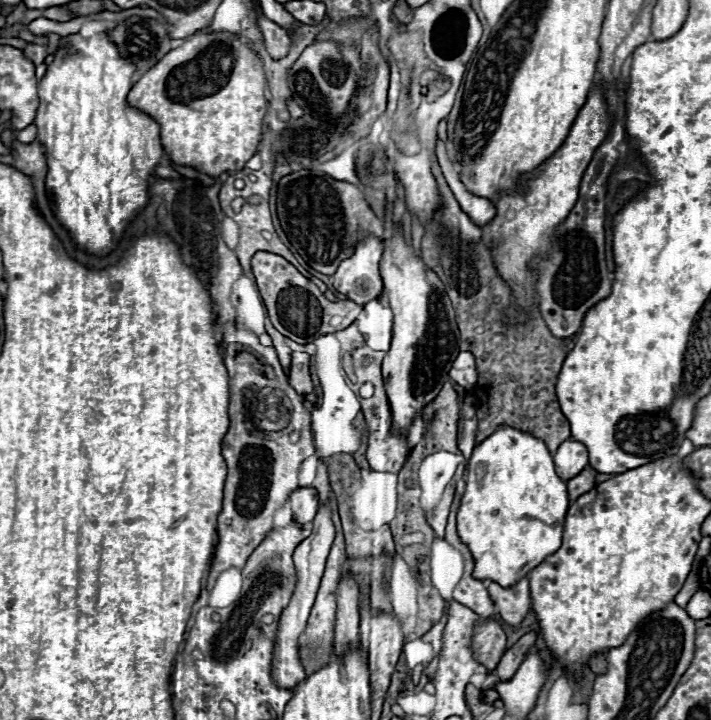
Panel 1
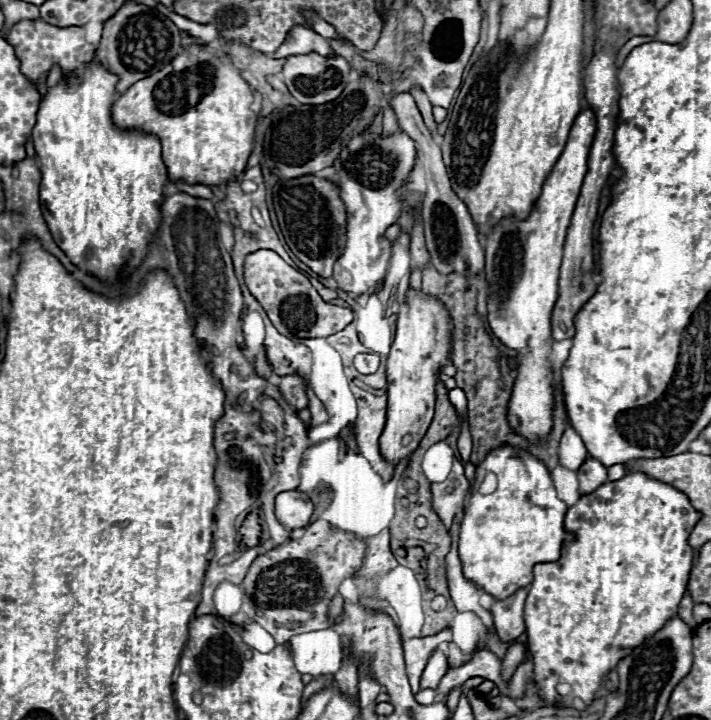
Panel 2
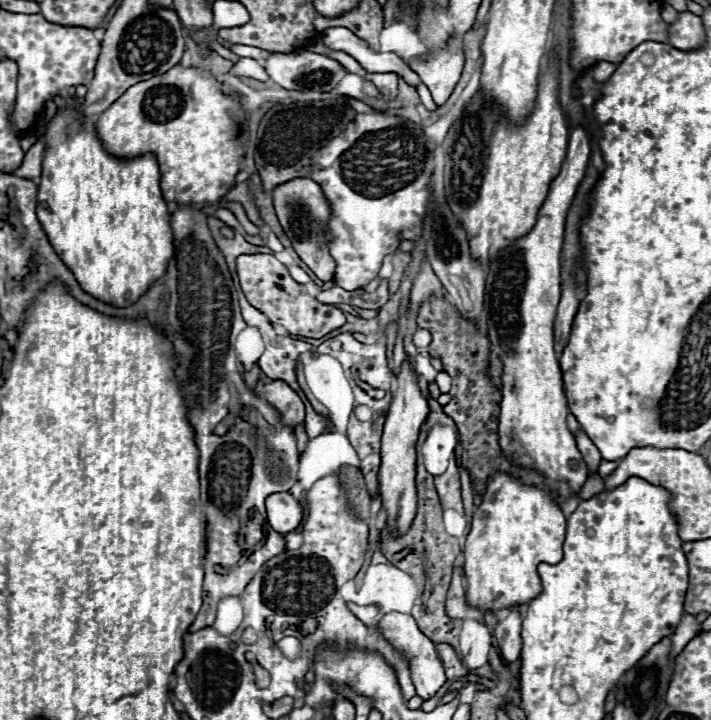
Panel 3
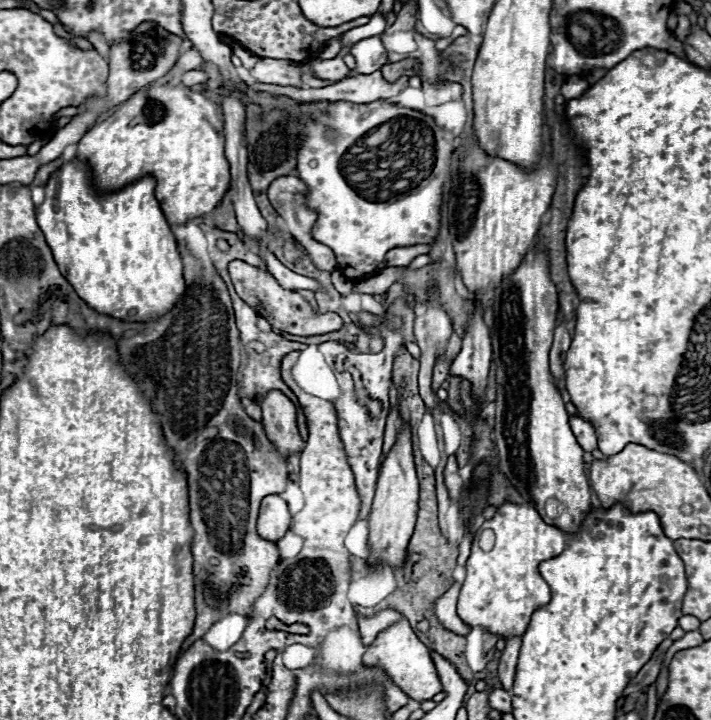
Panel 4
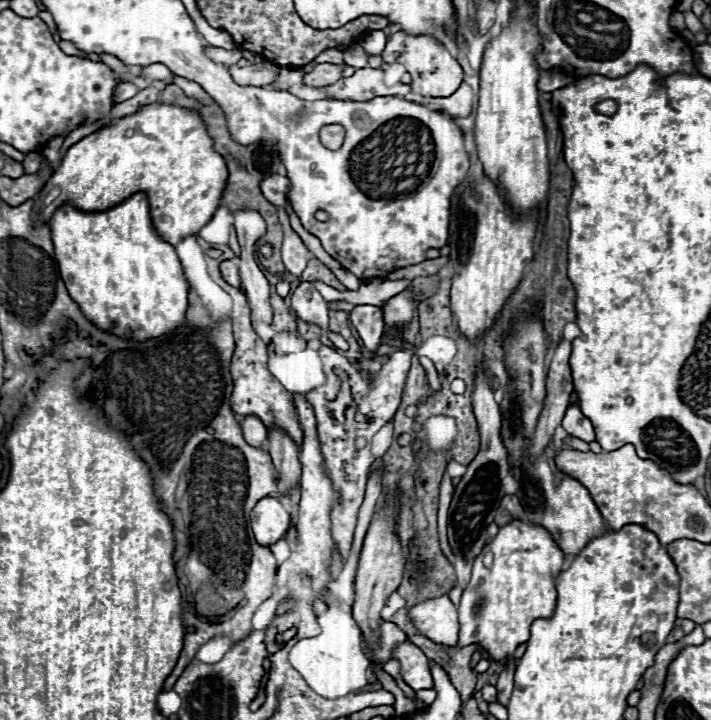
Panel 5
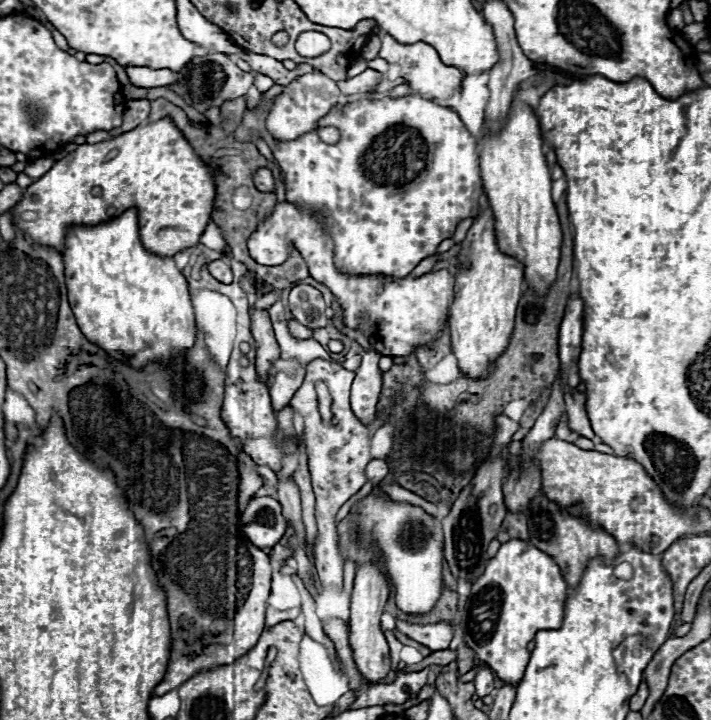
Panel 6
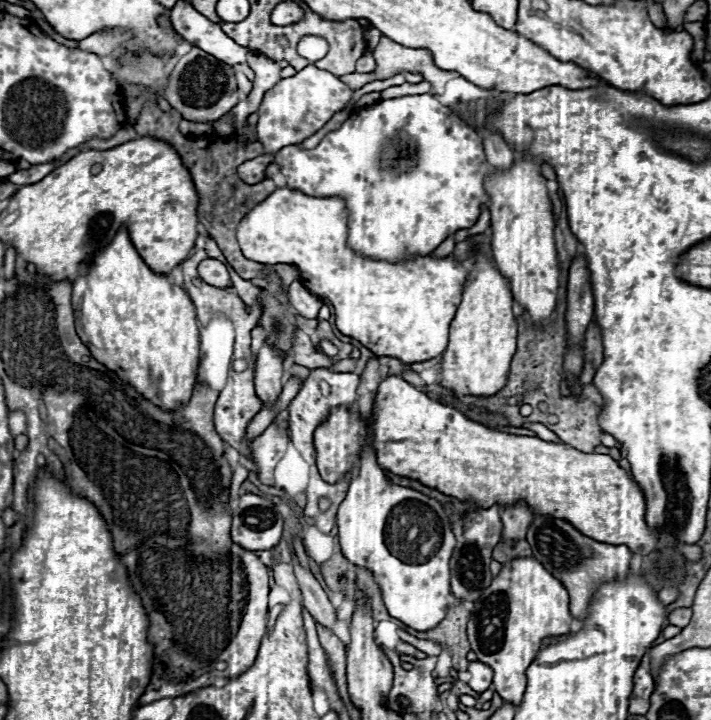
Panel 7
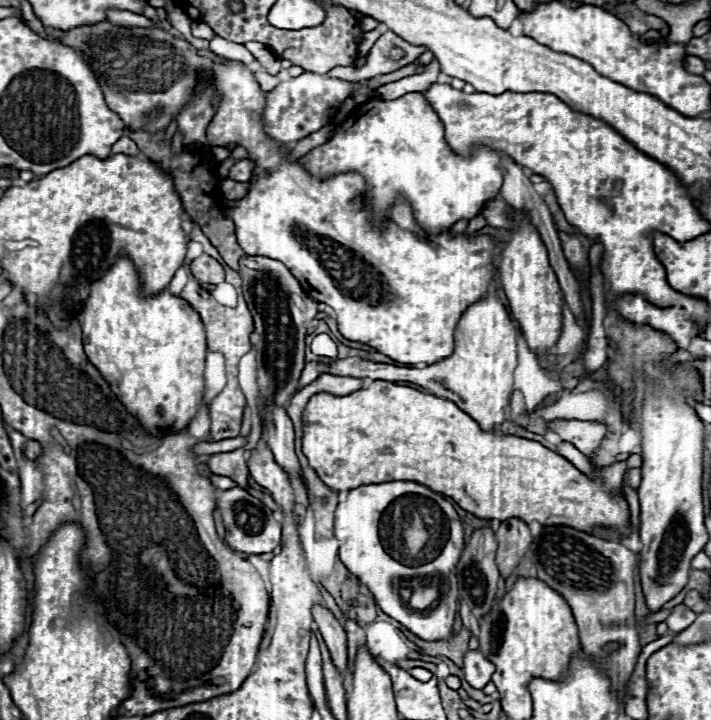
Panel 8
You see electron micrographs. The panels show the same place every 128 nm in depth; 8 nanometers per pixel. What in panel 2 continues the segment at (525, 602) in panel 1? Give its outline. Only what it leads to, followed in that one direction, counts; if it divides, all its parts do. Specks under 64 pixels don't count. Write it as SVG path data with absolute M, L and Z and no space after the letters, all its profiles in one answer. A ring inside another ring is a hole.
M520 588L506 600L494 600L490 612L494 616L494 626L502 642L516 640L524 630L524 602L526 602L526 588Z

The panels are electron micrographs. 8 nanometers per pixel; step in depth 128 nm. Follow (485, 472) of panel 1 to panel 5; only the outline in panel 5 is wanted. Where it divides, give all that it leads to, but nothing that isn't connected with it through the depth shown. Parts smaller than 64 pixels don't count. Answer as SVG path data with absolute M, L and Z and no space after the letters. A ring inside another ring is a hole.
M512 520L506 526L500 526L498 534L494 536L492 542L488 542L494 562L492 566L482 564L482 554L476 556L474 566L472 566L472 578L468 586L462 592L460 604L458 604L458 618L460 618L460 640L458 647L469 644L480 644L492 660L500 660L506 664L512 660L512 652L518 644L526 642L530 638L530 624L536 618L550 618L554 608L556 608L556 586L554 586L554 576L564 566L564 552L558 548L550 532L538 524L530 524L528 520Z

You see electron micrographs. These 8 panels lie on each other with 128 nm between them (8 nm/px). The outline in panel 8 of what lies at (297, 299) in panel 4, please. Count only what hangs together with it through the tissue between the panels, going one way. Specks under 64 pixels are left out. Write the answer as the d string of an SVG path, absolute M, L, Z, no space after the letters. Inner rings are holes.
M202 254L196 260L192 260L190 270L200 282L206 282L206 284L220 284L220 282L224 282L224 268L222 268L222 264L218 260L214 260L212 256L208 256L208 254Z

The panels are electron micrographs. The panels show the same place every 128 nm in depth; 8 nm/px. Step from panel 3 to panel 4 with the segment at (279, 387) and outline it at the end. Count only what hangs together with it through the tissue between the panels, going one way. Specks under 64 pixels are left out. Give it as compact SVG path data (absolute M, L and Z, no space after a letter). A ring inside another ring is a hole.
M268 392L262 400L262 424L268 438L284 456L292 456L304 448L296 424L296 406L282 392Z

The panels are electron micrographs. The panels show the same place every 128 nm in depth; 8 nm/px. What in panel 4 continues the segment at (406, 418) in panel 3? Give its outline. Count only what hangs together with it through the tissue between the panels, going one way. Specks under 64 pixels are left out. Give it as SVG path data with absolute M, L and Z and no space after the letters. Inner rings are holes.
M404 422L398 426L396 442L380 466L376 496L374 496L372 512L368 518L370 520L370 548L372 548L368 562L380 564L382 560L386 560L392 568L402 566L408 540L414 532L416 516L418 516L418 478L416 478L414 456L412 456L412 430L410 430L410 424Z

